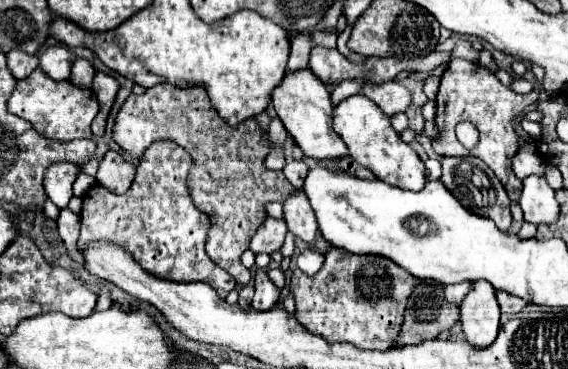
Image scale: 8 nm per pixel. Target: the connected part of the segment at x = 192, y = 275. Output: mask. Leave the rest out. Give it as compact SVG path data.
M161 139L143 153L137 177L127 193L115 195L95 183L83 195L79 249L85 249L95 239L109 239L125 247L145 271L179 283L209 283L219 297L225 299L227 293L233 291L235 281L205 253L205 239L211 221L193 205L187 191L185 181L191 165L193 161L185 149L173 141Z

